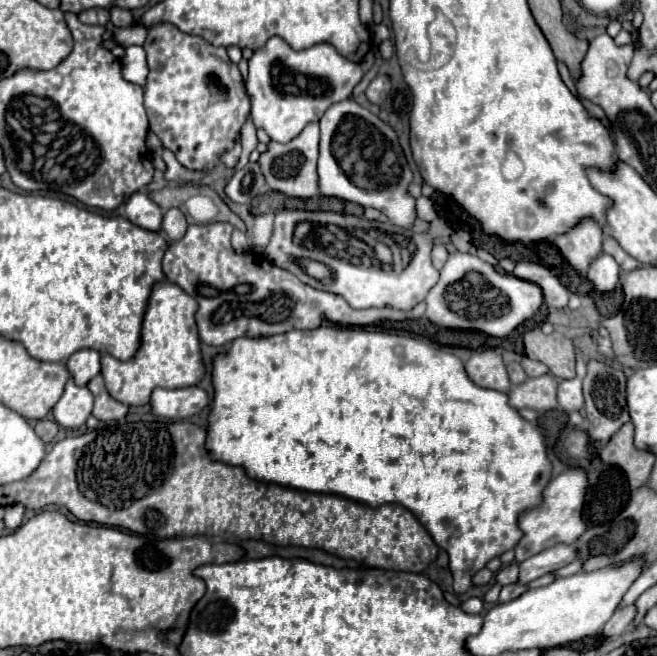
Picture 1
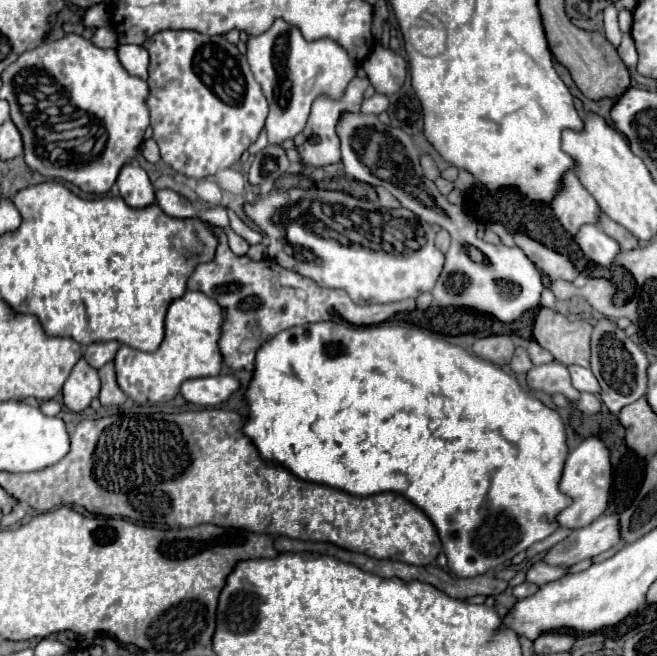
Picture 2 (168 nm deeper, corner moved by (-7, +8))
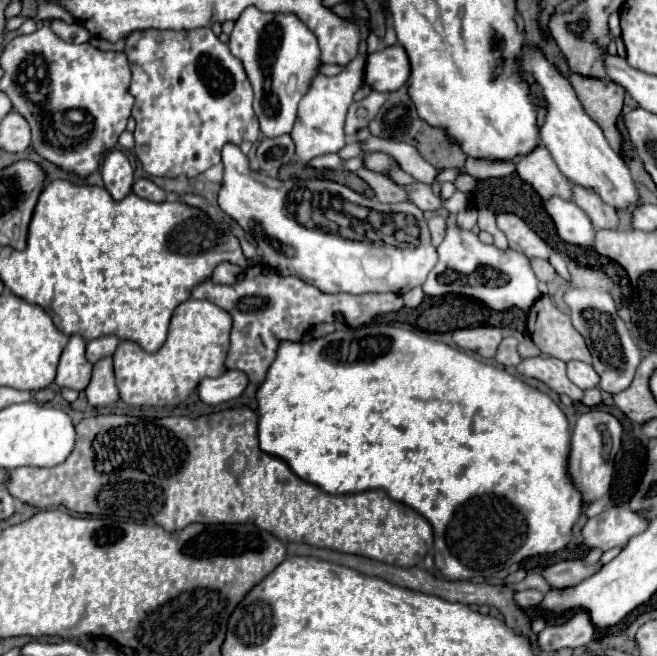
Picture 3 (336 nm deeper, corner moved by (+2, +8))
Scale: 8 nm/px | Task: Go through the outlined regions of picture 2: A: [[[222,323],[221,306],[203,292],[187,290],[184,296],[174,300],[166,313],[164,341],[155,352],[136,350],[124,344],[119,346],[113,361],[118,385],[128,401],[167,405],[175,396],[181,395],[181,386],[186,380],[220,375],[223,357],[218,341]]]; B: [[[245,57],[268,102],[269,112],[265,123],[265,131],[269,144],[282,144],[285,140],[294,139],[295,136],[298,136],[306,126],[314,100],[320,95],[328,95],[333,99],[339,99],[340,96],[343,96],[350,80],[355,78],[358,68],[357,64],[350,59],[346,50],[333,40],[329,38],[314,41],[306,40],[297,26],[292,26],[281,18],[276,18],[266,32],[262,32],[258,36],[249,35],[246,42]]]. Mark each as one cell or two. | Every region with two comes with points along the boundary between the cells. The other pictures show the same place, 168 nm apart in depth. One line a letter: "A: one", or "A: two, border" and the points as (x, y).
A: one
B: one

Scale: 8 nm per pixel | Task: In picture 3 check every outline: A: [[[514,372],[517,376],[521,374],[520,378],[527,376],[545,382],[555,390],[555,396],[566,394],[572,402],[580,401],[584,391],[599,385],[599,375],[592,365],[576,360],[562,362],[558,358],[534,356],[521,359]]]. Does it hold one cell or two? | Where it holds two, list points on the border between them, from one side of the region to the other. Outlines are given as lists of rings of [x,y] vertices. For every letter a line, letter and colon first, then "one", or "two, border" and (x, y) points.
A: two, border (566, 362), (566, 376), (576, 386), (584, 390)

